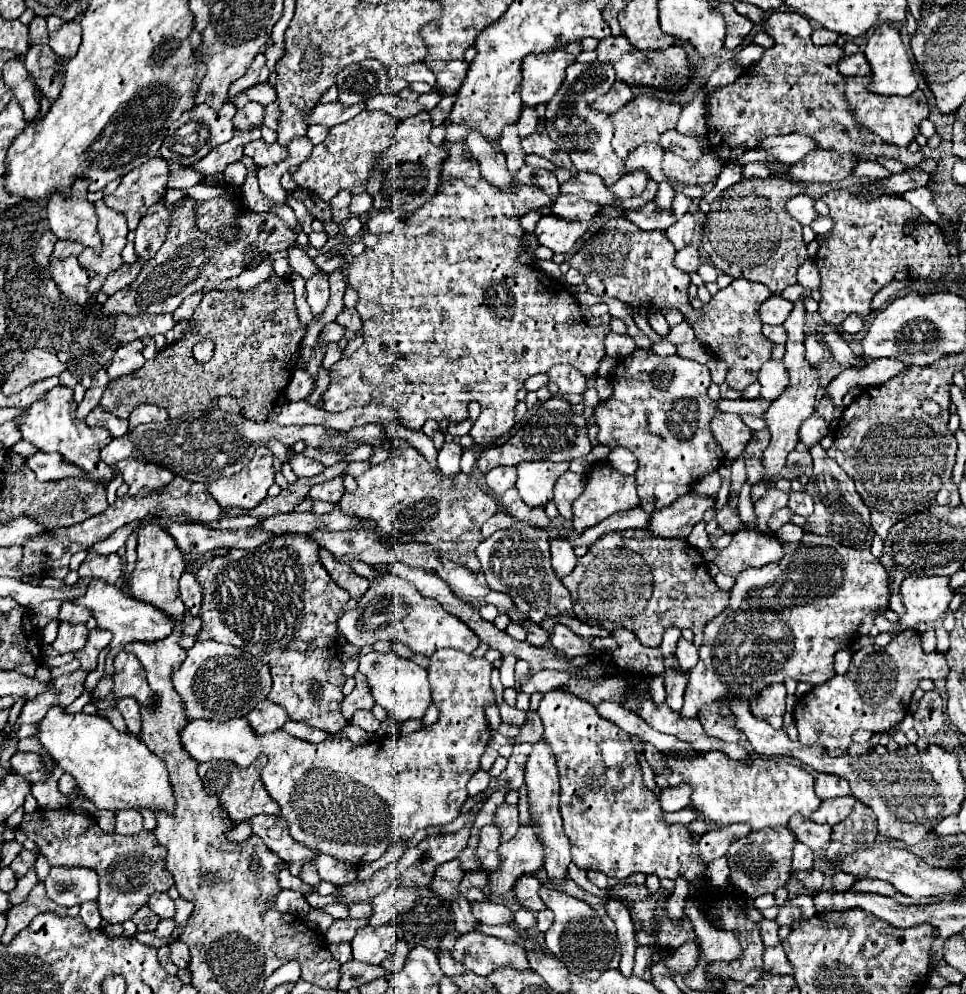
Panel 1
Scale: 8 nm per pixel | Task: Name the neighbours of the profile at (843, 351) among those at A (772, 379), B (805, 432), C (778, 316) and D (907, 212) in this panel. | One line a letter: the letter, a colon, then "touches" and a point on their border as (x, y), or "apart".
A: apart
B: apart
C: apart
D: touches (832, 326)

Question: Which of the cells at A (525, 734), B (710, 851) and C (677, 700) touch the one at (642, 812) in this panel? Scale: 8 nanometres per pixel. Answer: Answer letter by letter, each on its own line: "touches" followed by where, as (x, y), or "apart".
A: touches (541, 722)
B: touches (699, 854)
C: apart

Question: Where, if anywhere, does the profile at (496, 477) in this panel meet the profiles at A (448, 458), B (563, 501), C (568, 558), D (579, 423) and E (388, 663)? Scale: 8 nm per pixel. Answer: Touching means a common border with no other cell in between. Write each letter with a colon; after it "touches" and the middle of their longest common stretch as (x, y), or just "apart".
A: apart
B: apart
C: apart
D: touches (499, 466)
E: apart

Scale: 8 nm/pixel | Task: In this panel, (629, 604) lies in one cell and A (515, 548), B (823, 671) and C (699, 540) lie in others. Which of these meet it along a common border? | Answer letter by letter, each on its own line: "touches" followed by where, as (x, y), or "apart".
A: touches (569, 593)
B: touches (714, 617)
C: touches (693, 547)

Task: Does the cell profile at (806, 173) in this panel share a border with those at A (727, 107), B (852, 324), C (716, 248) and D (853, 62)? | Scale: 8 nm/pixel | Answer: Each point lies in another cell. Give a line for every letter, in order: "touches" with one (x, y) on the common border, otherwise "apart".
A: touches (838, 154)
B: apart
C: touches (795, 180)
D: apart

